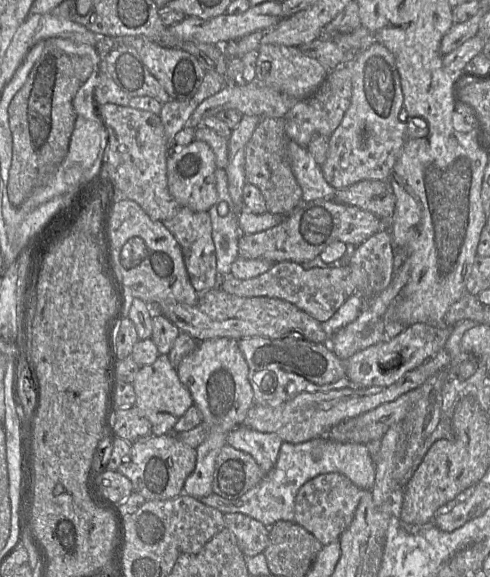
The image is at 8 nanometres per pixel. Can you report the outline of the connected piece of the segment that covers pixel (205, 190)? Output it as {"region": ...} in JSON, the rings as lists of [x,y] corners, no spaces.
{"region":[[[198,140],[179,151],[170,152],[167,159],[167,184],[172,197],[181,207],[195,212],[208,211],[217,201],[215,171],[217,169],[215,155],[210,146]]]}

